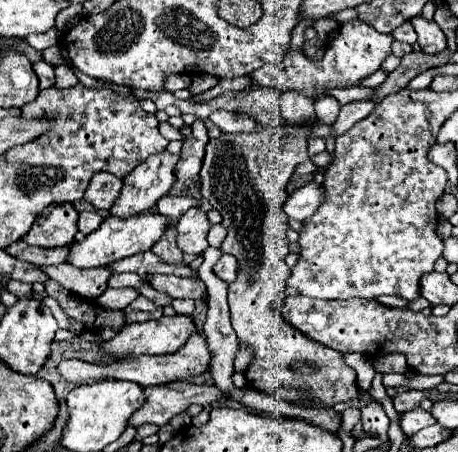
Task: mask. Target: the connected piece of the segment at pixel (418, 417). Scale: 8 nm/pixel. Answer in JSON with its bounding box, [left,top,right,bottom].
[400,408,436,436]

